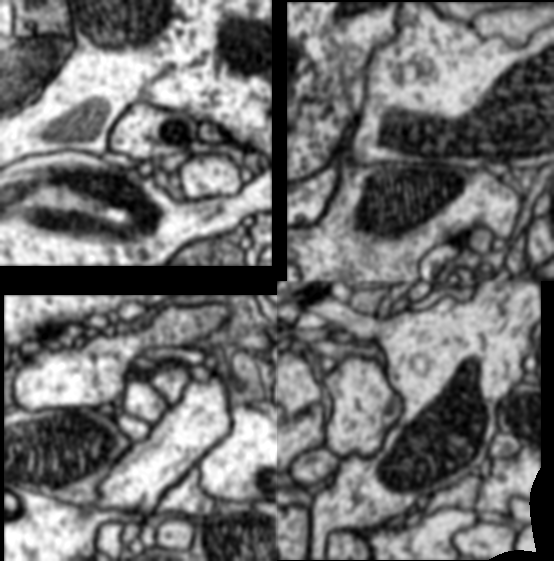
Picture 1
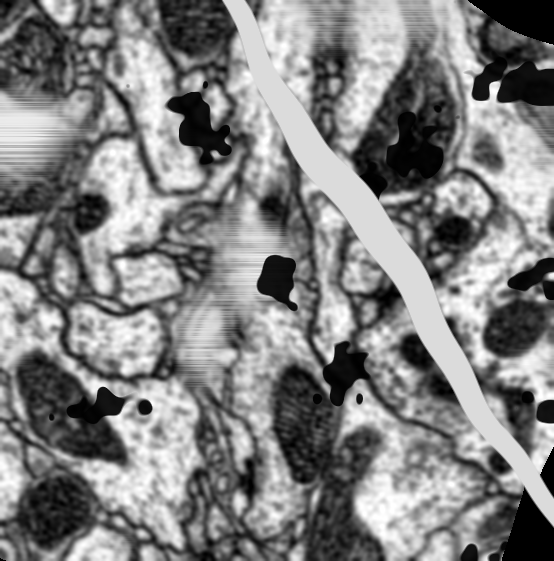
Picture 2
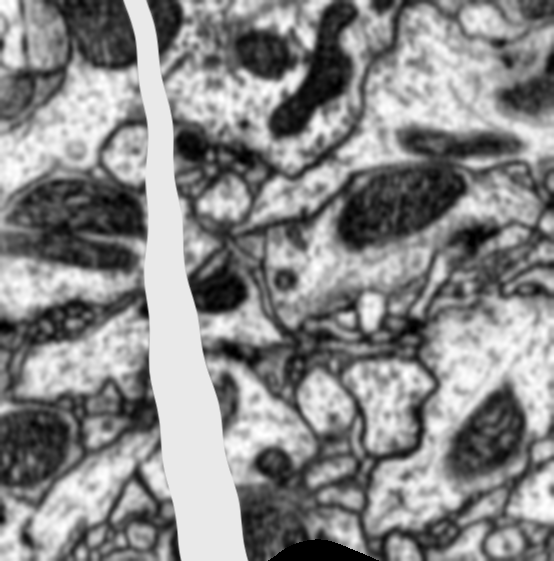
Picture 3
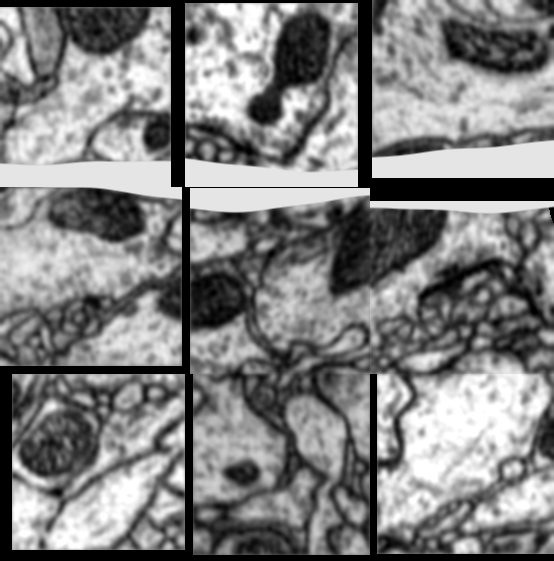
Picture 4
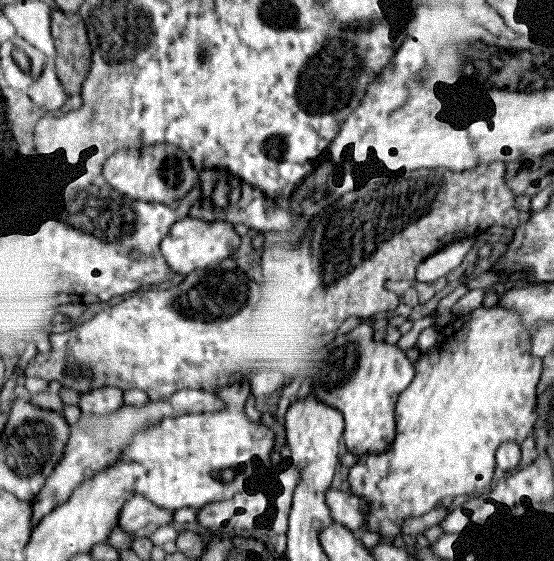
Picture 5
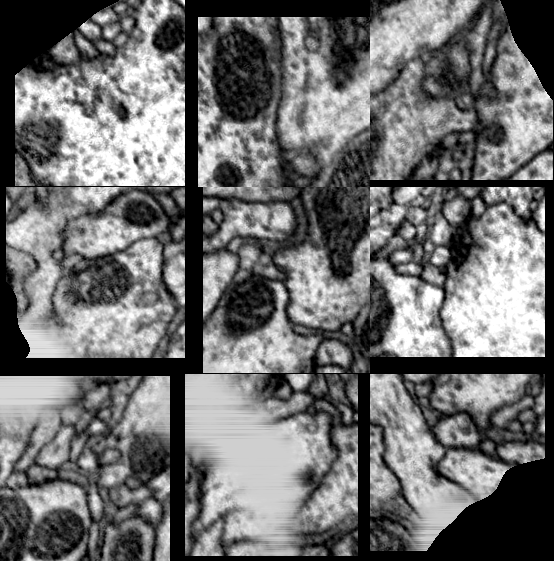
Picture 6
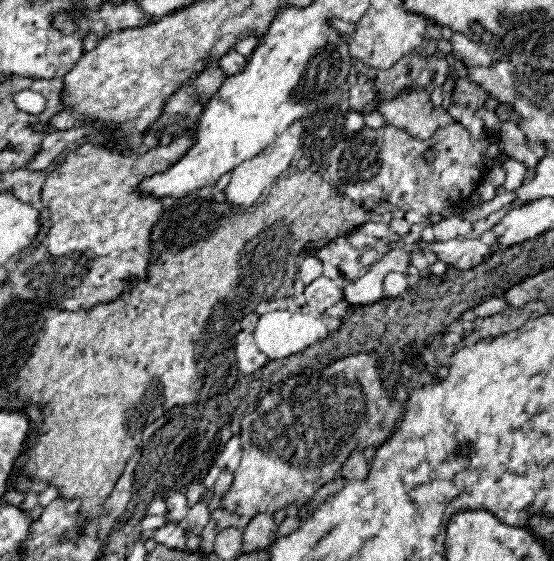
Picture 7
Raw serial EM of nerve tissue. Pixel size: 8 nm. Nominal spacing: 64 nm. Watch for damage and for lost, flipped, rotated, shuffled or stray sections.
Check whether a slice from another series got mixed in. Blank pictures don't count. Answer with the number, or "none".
7

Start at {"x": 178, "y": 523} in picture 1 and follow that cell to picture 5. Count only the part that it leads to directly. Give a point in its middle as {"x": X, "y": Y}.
{"x": 191, "y": 545}

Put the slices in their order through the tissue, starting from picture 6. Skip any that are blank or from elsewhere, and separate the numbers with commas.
6, 5, 4, 3, 2, 1

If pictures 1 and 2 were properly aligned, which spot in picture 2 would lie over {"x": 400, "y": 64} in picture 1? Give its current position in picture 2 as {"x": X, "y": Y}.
{"x": 429, "y": 454}

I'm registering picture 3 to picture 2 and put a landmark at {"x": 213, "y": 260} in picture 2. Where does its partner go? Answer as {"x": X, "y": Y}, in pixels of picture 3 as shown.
{"x": 282, "y": 338}

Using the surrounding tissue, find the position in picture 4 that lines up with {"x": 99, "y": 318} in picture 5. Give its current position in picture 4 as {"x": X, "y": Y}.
{"x": 110, "y": 321}

